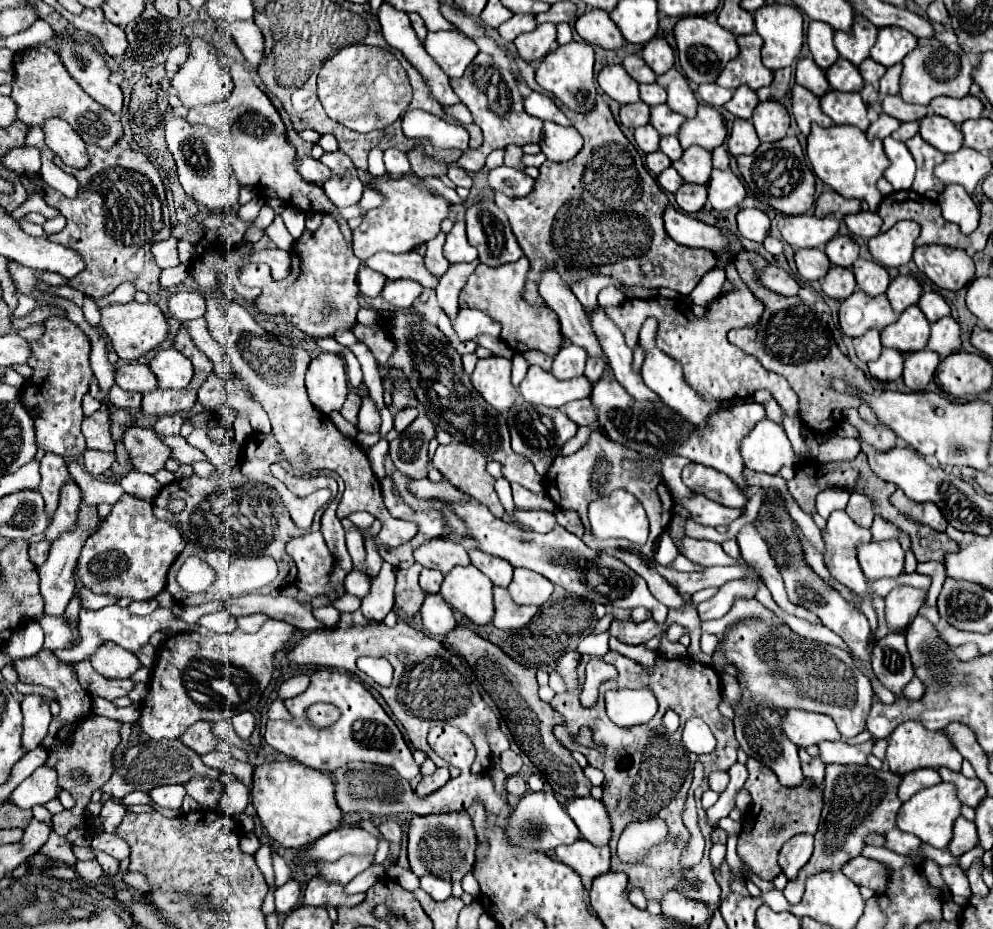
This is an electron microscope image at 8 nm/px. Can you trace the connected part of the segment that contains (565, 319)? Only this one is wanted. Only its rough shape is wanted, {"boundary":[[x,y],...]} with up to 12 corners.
{"boundary":[[544,270],[538,290],[558,314],[562,336],[612,368],[582,304],[558,272]]}

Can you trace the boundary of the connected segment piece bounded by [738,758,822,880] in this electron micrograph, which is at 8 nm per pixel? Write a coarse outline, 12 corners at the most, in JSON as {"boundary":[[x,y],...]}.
{"boundary":[[748,758],[738,856],[762,880],[782,872],[782,844],[814,834],[822,788],[782,788]]}

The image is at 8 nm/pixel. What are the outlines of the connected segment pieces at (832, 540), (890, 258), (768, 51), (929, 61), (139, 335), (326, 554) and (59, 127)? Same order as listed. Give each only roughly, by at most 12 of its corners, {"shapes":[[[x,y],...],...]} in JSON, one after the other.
{"shapes":[[[832,512],[822,532],[824,560],[838,582],[872,602],[876,641],[889,633],[884,600],[862,574],[858,544],[872,540],[846,512]],[[912,220],[868,240],[870,254],[882,266],[912,260],[920,226]],[[788,4],[756,10],[762,64],[792,66],[804,42],[800,10]],[[918,40],[902,60],[900,96],[928,106],[962,98],[974,64],[958,46]],[[156,304],[102,308],[100,324],[122,360],[136,360],[168,334]],[[312,532],[290,540],[296,586],[308,596],[338,600],[330,588],[334,558]],[[62,118],[42,124],[46,146],[68,166],[88,164],[84,140]]]}

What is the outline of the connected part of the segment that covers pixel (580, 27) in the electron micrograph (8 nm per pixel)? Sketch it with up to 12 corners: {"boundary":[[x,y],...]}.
{"boundary":[[586,10],[576,20],[582,40],[620,48],[624,36],[608,12]]}

